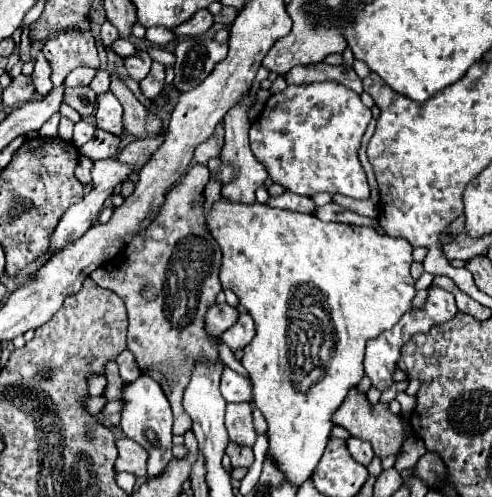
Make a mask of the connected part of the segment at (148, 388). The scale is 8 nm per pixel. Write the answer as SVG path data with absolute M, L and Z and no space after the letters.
M140 375L138 381L132 385L126 385L122 389L122 431L126 437L136 441L148 451L148 479L160 475L166 465L172 459L172 409L168 399L164 397L162 387L150 377L150 375Z

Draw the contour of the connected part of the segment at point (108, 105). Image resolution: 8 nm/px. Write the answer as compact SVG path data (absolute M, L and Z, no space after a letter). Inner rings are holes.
M112 91L98 97L96 107L96 127L102 131L108 131L112 135L122 135L122 105L112 95Z

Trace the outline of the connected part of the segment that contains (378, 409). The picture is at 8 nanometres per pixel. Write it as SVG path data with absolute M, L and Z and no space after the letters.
M352 387L352 389L350 389L350 393L348 393L346 399L344 399L344 403L334 411L332 421L334 421L334 425L340 425L340 427L348 429L350 435L370 441L374 453L380 455L380 457L398 455L400 449L402 449L402 443L404 443L404 439L406 439L404 429L402 429L402 427L404 427L402 419L388 409L388 403L378 401L376 405L372 405L372 403L368 401L366 393L360 393L358 387Z

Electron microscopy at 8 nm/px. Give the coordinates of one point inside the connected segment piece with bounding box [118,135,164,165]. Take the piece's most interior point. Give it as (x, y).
(139, 152)

